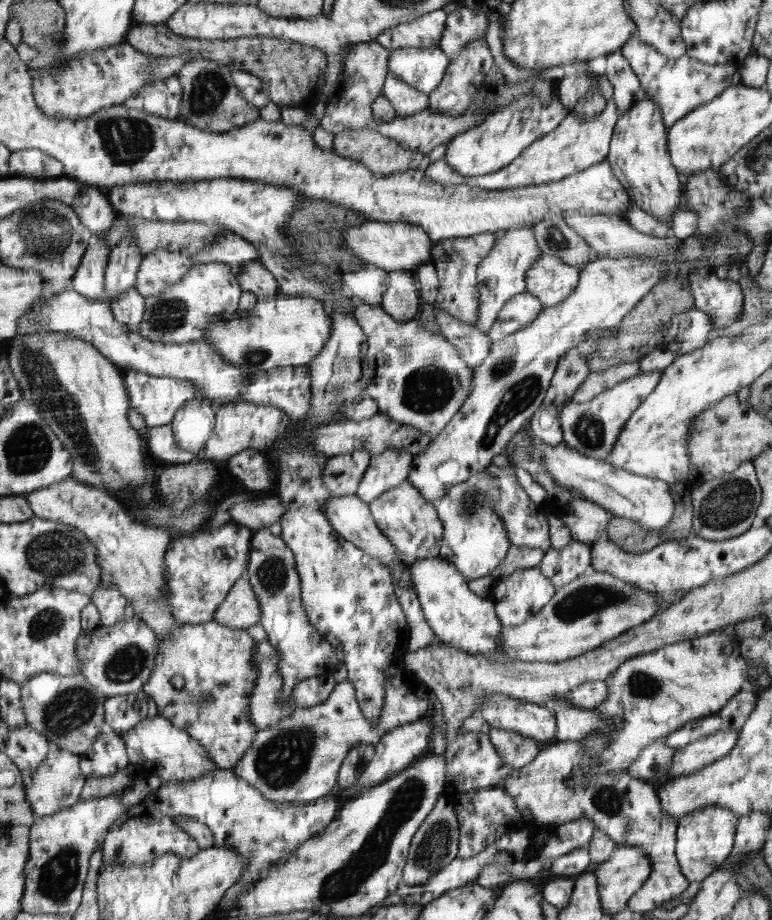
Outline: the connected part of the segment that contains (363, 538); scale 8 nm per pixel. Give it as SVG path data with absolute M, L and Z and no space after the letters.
M349 494L348 496L334 496L324 504L324 512L331 524L335 527L335 531L340 533L340 536L345 537L348 542L352 542L360 549L363 549L369 556L380 561L380 564L391 569L391 577L393 583L397 586L412 586L414 581L411 579L411 568L406 559L400 556L400 552L392 544L392 541L375 523L375 518L372 517L371 508L366 501L362 501L356 494Z

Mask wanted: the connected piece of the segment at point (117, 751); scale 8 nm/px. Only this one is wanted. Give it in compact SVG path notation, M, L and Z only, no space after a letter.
M104 728L92 747L81 754L82 771L86 777L106 777L115 775L130 763L124 740L110 728Z

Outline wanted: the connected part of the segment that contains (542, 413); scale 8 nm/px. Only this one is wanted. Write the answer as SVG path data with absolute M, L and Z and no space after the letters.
M541 406L532 416L530 430L535 439L548 446L558 446L564 443L563 428L560 425L559 406Z

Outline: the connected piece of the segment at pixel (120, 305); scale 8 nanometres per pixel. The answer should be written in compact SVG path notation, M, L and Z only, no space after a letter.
M136 287L113 296L110 304L116 319L126 324L132 332L138 333L145 309L145 298L136 290Z

